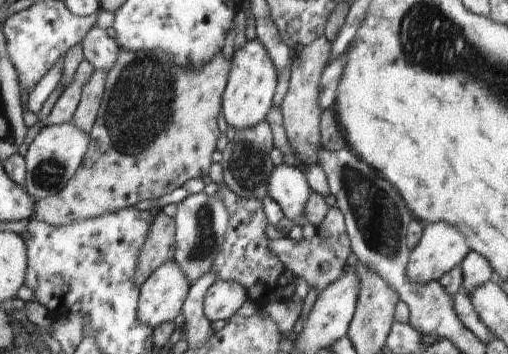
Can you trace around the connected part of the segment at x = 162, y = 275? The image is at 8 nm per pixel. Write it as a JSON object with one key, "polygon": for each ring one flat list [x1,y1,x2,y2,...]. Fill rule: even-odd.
{"polygon":[[174,260,165,261,140,287,137,318,152,330,165,321,174,321,181,313,189,289,190,283,179,265]]}

